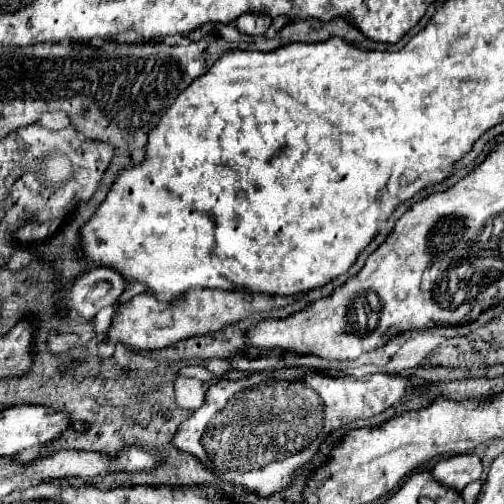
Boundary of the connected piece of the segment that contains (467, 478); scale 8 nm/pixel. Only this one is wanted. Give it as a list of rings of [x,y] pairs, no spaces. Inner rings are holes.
[[[467,453],[467,455],[453,455],[449,459],[443,459],[439,461],[435,467],[433,467],[433,477],[443,483],[443,485],[449,485],[457,491],[463,491],[463,487],[471,481],[477,481],[481,477],[483,467],[481,459],[473,453]]]

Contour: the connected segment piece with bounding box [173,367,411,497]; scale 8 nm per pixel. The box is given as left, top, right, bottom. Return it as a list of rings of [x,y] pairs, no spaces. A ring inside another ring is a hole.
[[[305,367],[263,371],[243,379],[221,379],[219,383],[209,387],[205,405],[181,423],[173,445],[199,457],[209,469],[221,469],[221,479],[237,479],[237,485],[255,489],[261,497],[265,497],[285,489],[291,483],[295,471],[303,471],[305,463],[321,451],[321,445],[327,441],[329,433],[343,427],[345,423],[379,415],[387,407],[399,403],[409,387],[409,379],[393,377],[387,373],[375,373],[359,379],[335,379],[317,371],[309,371]]]

